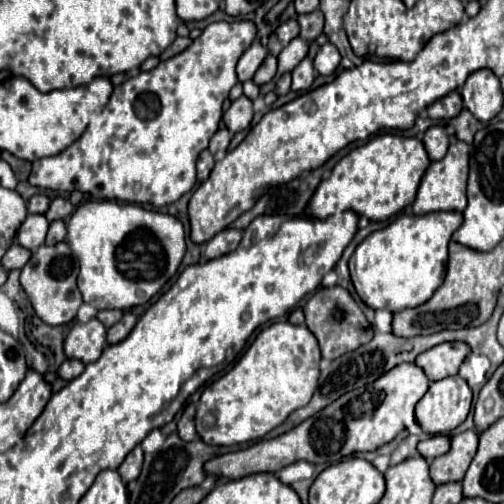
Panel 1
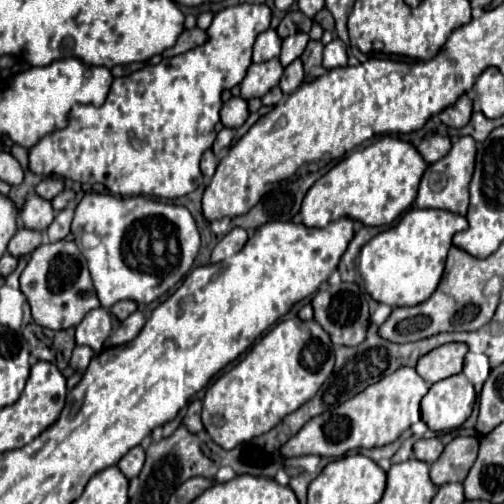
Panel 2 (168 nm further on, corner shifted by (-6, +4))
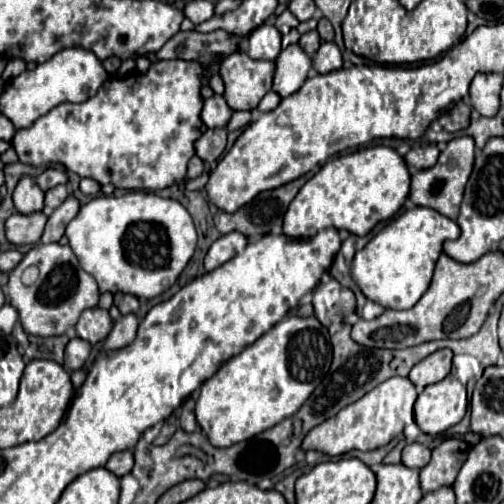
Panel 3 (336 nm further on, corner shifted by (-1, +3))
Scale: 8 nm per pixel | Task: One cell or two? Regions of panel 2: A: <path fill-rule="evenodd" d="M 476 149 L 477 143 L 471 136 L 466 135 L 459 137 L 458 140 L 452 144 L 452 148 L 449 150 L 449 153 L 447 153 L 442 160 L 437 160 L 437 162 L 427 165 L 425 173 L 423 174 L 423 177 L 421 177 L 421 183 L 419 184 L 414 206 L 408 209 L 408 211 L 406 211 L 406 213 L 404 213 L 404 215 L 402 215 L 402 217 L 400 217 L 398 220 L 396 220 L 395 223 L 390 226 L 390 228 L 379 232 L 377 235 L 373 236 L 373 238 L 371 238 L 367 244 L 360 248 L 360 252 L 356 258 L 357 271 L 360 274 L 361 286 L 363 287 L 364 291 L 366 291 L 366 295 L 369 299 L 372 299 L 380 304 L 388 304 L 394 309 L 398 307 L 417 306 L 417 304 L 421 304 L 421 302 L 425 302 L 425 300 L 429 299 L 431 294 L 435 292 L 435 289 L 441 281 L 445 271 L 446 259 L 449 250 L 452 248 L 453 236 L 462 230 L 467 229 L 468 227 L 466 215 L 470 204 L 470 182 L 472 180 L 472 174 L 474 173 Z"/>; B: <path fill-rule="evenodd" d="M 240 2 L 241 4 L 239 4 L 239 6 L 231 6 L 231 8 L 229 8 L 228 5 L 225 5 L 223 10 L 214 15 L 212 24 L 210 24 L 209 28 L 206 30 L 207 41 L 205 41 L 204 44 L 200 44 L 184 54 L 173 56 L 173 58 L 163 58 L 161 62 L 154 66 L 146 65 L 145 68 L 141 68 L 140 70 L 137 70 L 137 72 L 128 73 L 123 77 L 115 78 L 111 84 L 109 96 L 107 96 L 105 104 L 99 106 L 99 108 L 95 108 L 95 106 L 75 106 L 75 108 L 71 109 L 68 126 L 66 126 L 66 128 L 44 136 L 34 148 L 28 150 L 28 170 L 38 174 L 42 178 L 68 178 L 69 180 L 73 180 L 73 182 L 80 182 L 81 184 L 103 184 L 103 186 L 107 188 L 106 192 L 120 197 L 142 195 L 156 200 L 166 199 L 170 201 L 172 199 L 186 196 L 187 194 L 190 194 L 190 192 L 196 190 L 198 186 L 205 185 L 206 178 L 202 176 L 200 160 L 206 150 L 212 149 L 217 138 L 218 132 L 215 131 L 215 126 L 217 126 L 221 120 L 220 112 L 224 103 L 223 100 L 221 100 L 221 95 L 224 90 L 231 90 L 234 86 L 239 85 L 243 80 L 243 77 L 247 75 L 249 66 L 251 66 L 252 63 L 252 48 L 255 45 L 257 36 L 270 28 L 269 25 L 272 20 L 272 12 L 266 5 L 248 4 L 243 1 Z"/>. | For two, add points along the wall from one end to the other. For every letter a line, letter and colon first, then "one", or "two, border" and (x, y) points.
A: two, border (414, 206), (447, 209), (465, 216)
B: one

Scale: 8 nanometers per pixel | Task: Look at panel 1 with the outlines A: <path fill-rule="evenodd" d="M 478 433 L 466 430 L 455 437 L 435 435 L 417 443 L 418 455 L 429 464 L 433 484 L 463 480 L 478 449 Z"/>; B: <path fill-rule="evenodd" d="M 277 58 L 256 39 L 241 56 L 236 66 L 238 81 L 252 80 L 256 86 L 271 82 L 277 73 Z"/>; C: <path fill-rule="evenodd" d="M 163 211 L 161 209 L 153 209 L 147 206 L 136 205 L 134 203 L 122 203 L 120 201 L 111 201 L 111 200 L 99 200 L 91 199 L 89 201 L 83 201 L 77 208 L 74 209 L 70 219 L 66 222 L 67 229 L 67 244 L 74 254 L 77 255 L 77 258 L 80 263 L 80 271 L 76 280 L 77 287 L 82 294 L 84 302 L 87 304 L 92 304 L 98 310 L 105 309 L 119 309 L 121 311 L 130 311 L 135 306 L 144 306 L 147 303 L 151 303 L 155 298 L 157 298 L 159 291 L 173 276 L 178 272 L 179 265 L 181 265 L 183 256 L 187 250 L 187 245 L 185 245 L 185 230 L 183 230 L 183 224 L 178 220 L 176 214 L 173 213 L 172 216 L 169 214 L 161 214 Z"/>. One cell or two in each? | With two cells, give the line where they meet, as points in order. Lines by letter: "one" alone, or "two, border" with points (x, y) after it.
A: two, border (450, 437), (448, 449), (429, 464)
B: two, border (268, 52), (254, 72), (252, 79)
C: one

